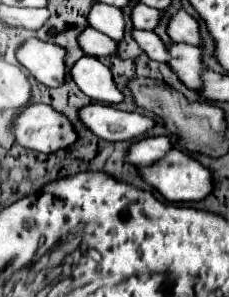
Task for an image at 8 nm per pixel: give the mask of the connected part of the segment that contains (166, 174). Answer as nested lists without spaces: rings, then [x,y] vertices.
[[[179,149],[141,167],[139,177],[155,187],[167,201],[199,201],[211,193],[211,173]]]

